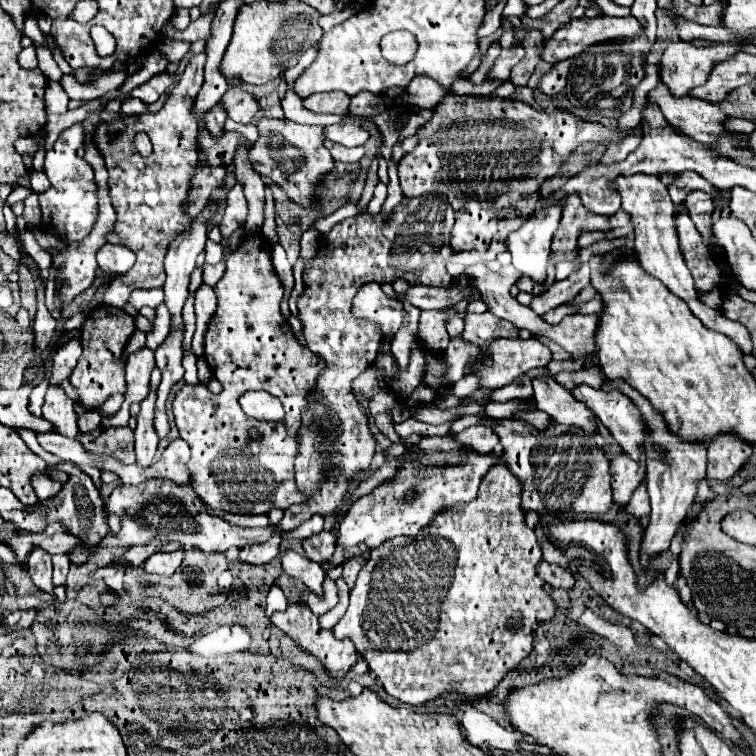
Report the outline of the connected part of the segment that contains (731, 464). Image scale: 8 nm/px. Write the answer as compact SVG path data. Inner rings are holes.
M730 433L714 437L708 445L708 479L728 481L732 479L752 457L752 447L740 441L736 435Z

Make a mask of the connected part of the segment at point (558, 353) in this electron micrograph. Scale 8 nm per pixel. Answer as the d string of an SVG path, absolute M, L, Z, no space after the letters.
M538 337L538 341L542 341L544 345L548 345L550 347L550 351L552 351L552 359L556 359L556 361L564 361L564 359L572 359L572 355L568 353L568 351L564 351L558 343L554 343L554 341L550 341L548 337Z

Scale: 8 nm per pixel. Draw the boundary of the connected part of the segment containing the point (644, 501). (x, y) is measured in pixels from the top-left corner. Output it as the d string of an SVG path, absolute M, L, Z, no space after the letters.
M642 483L642 485L640 485L640 489L636 489L636 493L632 495L632 499L630 499L630 503L628 503L626 511L628 511L630 515L634 515L636 519L640 519L640 521L644 521L644 519L648 519L648 517L650 517L648 491L646 491L646 485L644 485L644 483Z

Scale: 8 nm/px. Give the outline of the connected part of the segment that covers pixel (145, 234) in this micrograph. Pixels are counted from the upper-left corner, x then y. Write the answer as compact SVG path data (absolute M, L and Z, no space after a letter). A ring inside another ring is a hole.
M202 51L195 55L187 64L184 75L180 79L180 83L176 83L170 91L168 91L168 99L164 103L164 107L156 113L142 113L142 115L134 115L134 117L120 117L116 123L110 125L100 125L96 131L96 145L106 161L108 173L110 173L110 197L112 197L112 205L116 211L116 225L114 229L106 235L108 243L116 243L116 245L124 245L128 249L132 249L136 253L136 263L134 267L124 273L122 277L116 277L110 287L104 293L104 303L114 305L114 307L122 307L126 305L128 297L132 291L136 289L154 289L154 287L162 287L164 281L164 257L168 251L168 245L182 235L188 227L186 225L186 215L184 215L184 201L188 195L188 183L190 177L194 173L196 167L196 157L198 157L198 125L194 121L194 117L190 115L190 107L194 103L194 97L198 95L200 87L204 83L204 66L206 63L206 53ZM136 133L146 133L152 141L152 155L142 157L134 145L134 135Z

